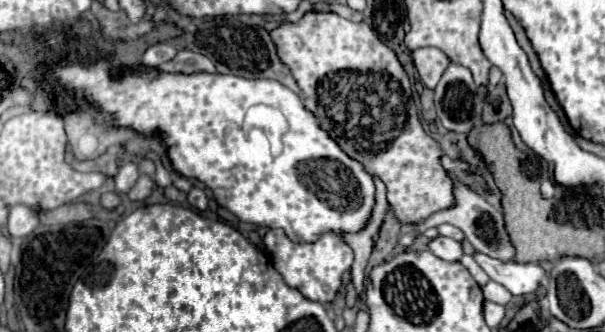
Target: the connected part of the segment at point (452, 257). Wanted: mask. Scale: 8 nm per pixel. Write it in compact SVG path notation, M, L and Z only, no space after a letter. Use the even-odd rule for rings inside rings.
M436 237L434 241L430 241L430 251L444 261L460 261L460 257L464 255L462 245L448 237Z

